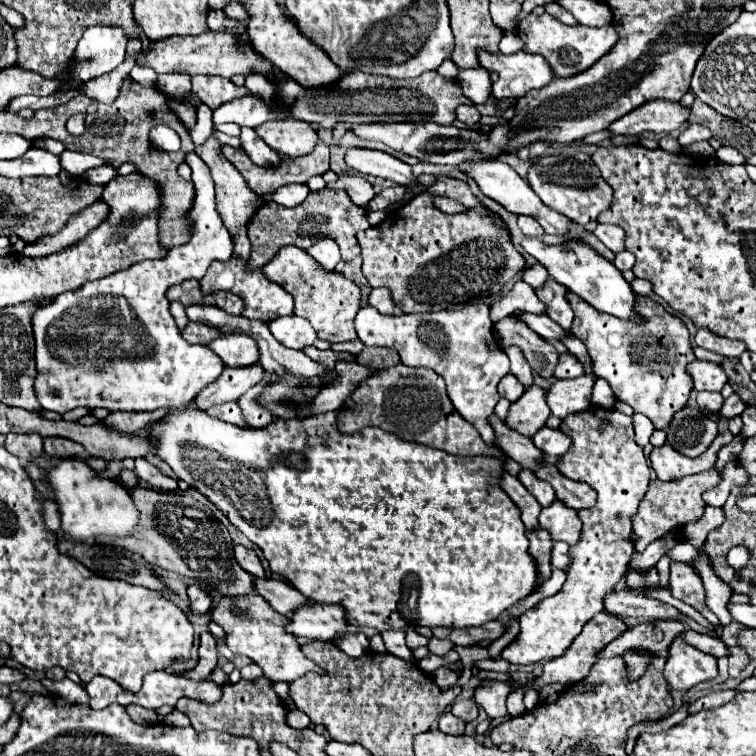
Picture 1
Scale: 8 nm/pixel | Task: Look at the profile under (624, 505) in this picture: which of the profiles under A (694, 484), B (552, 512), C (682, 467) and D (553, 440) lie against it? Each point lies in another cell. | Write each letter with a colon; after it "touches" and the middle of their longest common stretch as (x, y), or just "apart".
A: touches (634, 514)
B: touches (580, 529)
C: touches (649, 465)
D: touches (570, 446)

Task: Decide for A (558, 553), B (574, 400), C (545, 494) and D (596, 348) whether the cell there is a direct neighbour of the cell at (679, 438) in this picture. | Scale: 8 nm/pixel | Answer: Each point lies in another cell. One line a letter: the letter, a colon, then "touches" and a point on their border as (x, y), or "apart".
A: apart
B: apart
C: apart
D: touches (672, 416)

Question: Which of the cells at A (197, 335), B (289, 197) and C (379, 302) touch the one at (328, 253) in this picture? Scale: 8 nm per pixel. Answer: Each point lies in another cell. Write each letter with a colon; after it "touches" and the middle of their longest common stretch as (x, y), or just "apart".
A: apart
B: apart
C: apart

